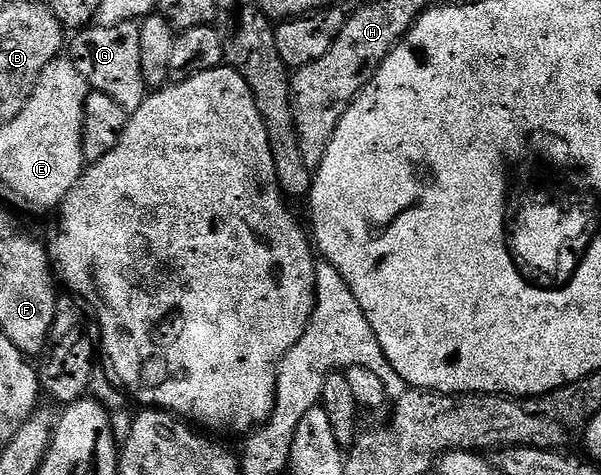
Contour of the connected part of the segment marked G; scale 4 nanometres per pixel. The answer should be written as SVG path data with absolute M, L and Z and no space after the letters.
M136 21L120 22L114 26L100 24L81 28L72 35L67 46L67 57L74 69L85 80L90 91L106 94L125 109L132 112L141 107L147 94L147 86L141 76L141 57L139 56L139 36L141 31Z

